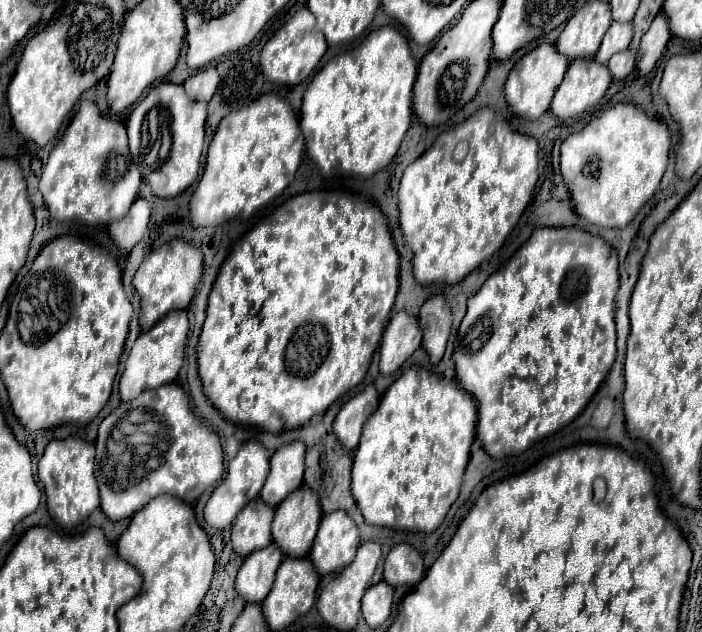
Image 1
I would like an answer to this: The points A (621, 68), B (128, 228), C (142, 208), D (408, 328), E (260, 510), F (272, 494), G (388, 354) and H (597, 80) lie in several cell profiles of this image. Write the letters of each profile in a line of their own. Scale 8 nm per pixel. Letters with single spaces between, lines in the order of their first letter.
A
B C
D G
E
F
H

